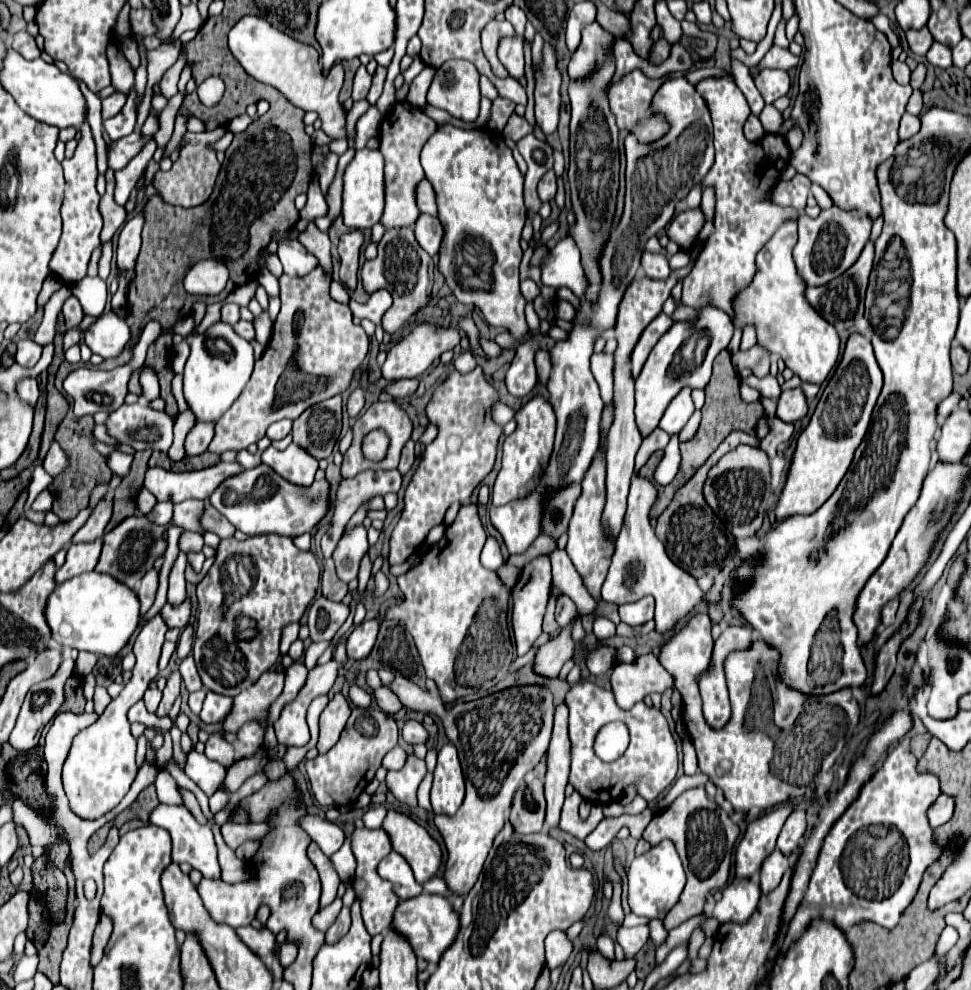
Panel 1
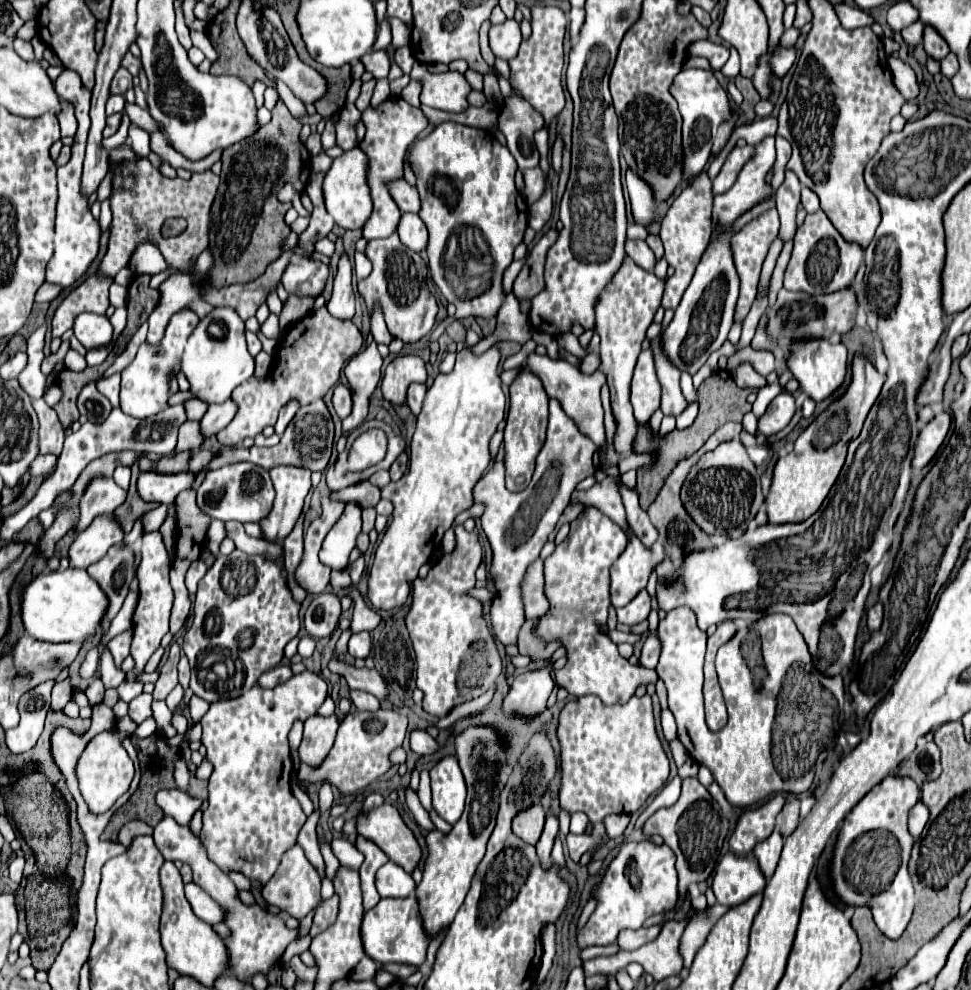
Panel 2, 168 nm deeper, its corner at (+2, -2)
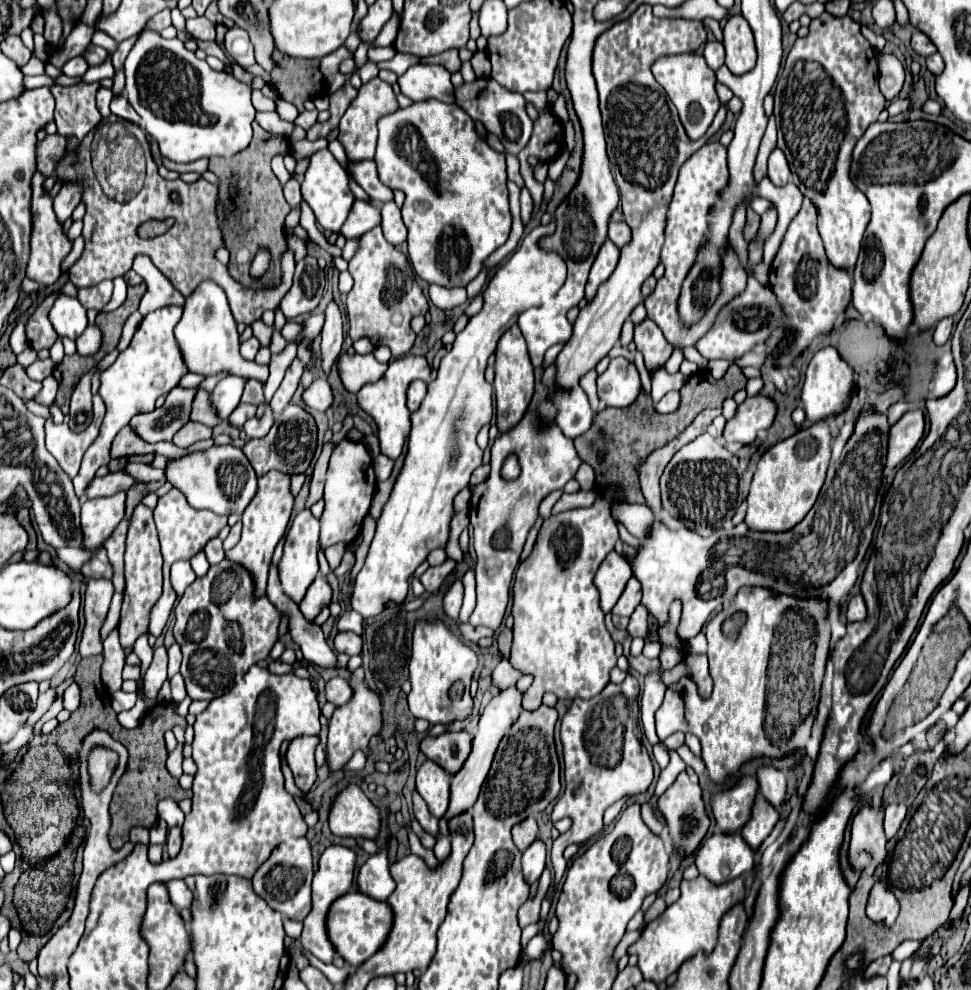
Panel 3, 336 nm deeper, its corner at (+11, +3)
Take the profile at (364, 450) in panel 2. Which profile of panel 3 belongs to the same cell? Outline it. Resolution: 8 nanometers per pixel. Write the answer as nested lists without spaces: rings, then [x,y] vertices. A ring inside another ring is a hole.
[[[341,440],[329,462],[327,470],[327,482],[325,482],[325,510],[321,514],[321,550],[345,542],[351,544],[357,534],[361,532],[361,522],[369,512],[371,496],[375,492],[375,472],[371,466],[371,458],[367,454],[367,448],[361,442],[351,442],[351,440]]]

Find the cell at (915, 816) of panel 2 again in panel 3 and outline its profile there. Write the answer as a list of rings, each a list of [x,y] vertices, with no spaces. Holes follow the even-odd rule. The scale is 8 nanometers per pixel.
[[[895,802],[895,804],[887,806],[887,812],[885,812],[885,834],[889,838],[893,838],[899,832],[899,828],[901,828],[905,816],[907,816],[907,810],[909,808],[905,804],[901,804],[901,802]]]

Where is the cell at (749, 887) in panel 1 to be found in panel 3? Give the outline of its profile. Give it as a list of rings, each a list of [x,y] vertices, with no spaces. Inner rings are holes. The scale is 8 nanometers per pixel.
[[[715,832],[705,838],[695,852],[695,866],[701,876],[719,886],[753,870],[753,850],[745,844],[741,834],[723,836]]]

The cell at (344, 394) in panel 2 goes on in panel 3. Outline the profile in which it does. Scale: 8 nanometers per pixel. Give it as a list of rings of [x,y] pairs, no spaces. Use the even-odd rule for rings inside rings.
[[[327,378],[315,380],[315,382],[305,390],[303,400],[305,400],[309,406],[325,412],[325,410],[333,404],[333,388],[331,388],[331,384],[327,382]]]

